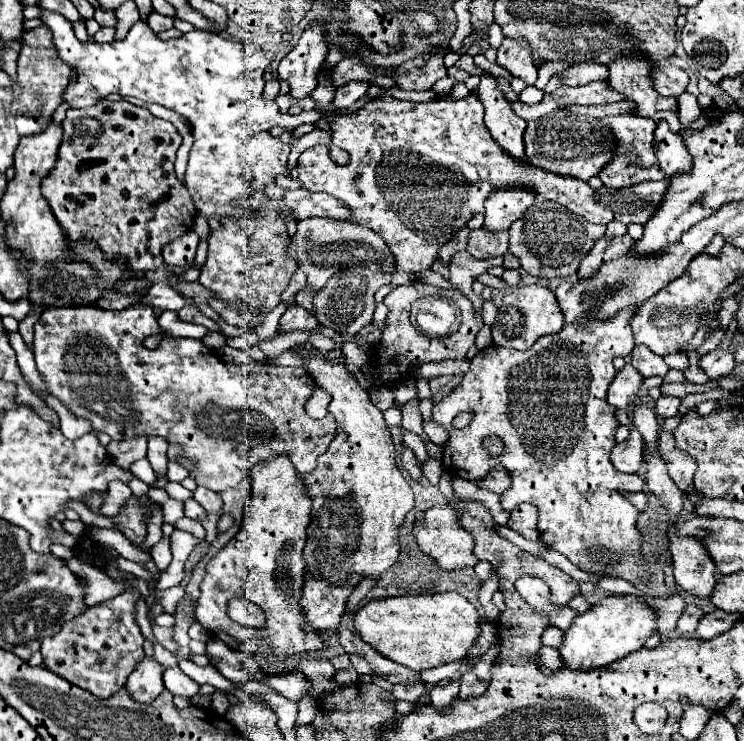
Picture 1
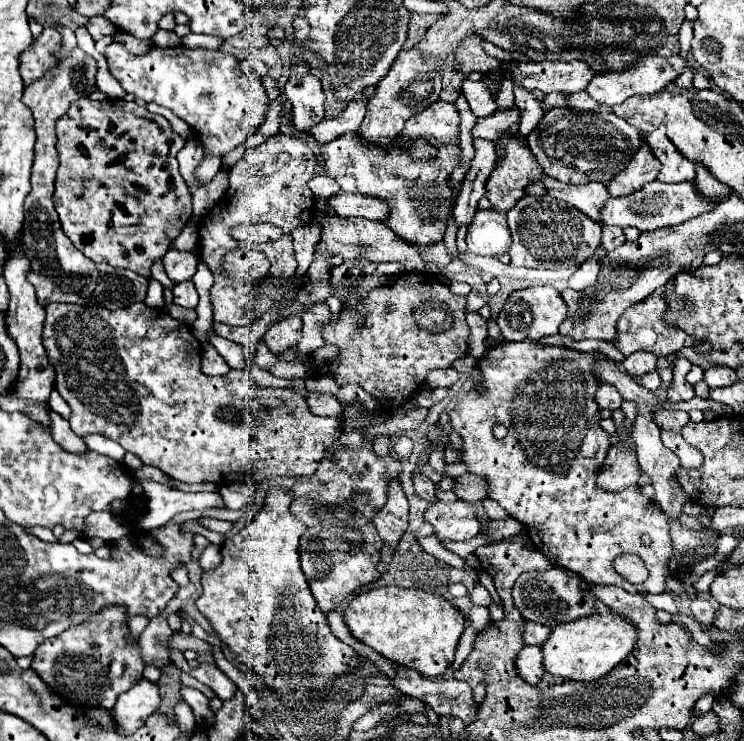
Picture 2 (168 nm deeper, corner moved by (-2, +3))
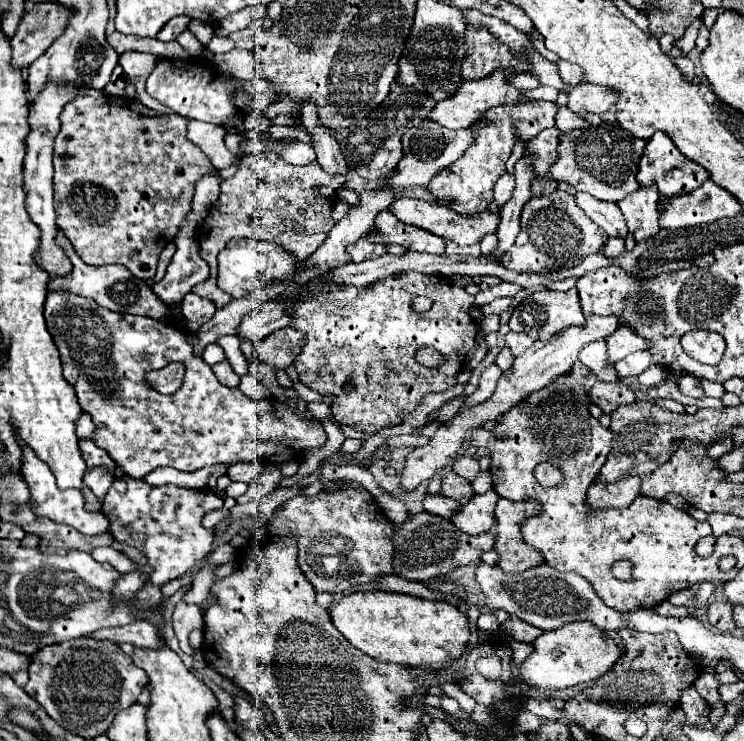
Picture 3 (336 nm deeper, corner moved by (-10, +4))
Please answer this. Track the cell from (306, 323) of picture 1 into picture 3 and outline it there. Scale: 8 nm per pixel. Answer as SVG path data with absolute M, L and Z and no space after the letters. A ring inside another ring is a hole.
M290 327L278 329L278 333L272 333L256 343L258 359L274 369L286 369L288 365L292 365L302 349L304 349L302 333Z

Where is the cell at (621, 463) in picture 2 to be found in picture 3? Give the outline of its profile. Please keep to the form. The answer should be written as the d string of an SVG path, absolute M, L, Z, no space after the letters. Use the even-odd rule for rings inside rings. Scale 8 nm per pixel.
M638 475L618 479L614 483L602 483L596 481L588 489L588 505L592 509L604 509L604 507L626 507L640 495L642 479Z

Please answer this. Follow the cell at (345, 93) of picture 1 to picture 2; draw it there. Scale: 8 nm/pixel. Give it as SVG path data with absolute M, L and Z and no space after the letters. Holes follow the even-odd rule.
M112 42L106 60L112 76L126 92L144 102L156 102L170 108L178 118L190 124L190 128L202 134L198 140L204 144L206 154L226 156L258 130L268 110L268 98L260 78L244 74L238 68L238 60L220 50L152 46L150 54L134 56L126 46Z

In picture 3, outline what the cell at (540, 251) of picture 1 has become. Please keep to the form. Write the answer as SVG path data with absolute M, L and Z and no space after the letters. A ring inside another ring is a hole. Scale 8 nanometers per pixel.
M554 191L550 195L530 199L520 217L522 231L516 237L512 249L502 257L502 265L512 271L528 271L528 273L542 273L548 269L572 267L578 265L582 257L596 253L608 241L608 233L602 231L584 211L576 205L574 195L566 191Z

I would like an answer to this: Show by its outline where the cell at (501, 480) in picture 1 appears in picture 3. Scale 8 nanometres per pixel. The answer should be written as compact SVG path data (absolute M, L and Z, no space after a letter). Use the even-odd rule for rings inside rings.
M450 471L444 479L442 479L442 495L448 495L452 499L462 499L462 497L472 497L472 483L460 475L456 475L454 471Z

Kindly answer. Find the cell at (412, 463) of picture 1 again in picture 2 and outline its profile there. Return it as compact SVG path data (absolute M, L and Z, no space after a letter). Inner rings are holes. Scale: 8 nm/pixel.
M414 474L412 482L414 482L414 490L416 490L416 494L418 494L420 498L428 500L430 504L434 504L434 502L438 500L438 498L436 498L436 484L434 484L430 478L426 478L426 476L422 476L422 474Z

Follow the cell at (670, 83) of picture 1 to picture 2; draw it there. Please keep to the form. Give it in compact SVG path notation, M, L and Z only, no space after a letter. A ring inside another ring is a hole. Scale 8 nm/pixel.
M646 56L636 66L624 72L596 74L586 86L592 100L604 106L616 106L636 94L656 94L668 82L676 78L676 72L662 56Z

